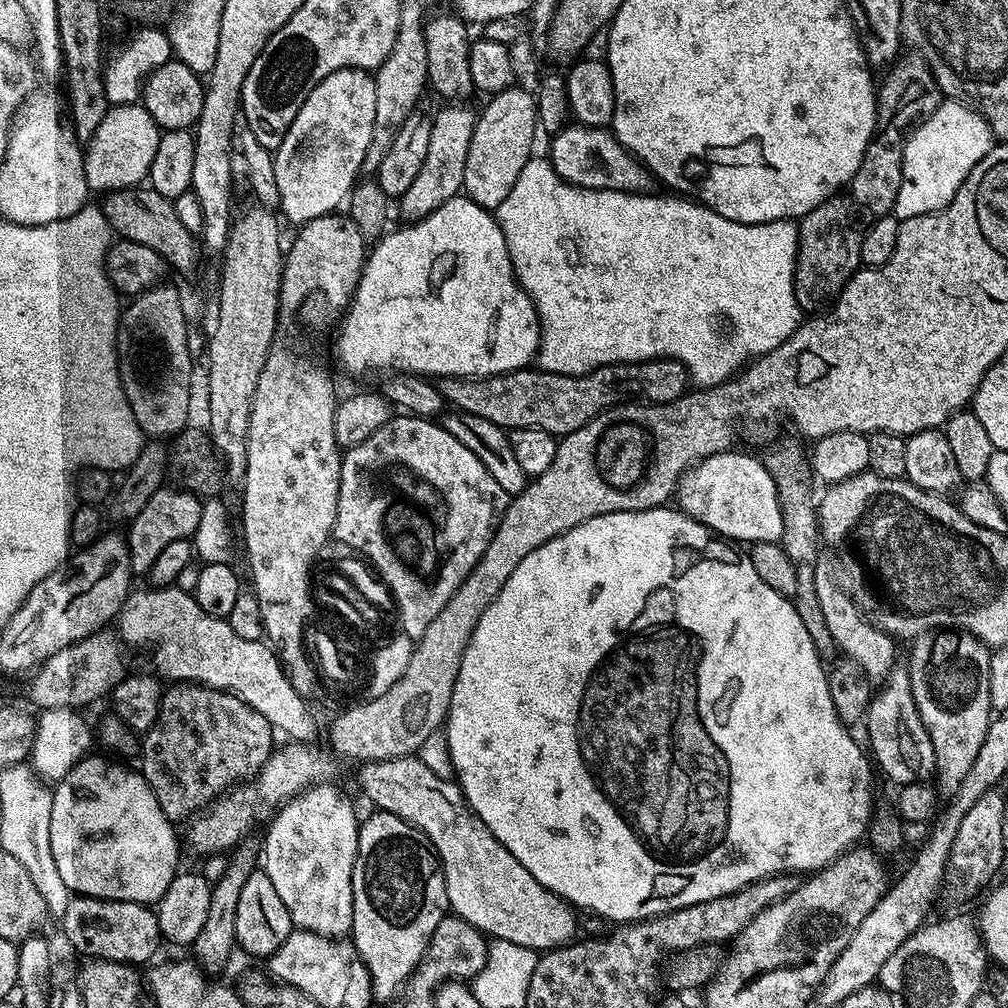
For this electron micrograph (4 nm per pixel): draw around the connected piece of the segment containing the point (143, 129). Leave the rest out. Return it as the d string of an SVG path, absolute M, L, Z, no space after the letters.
M141 103L113 105L99 123L98 130L90 141L91 181L94 184L96 181L102 192L126 190L143 179L145 181L152 169L161 135L160 125L154 122L153 115Z

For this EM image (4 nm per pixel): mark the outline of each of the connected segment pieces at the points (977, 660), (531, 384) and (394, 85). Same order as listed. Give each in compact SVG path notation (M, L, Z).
M966 631L956 632L944 632L938 633L937 636L923 636L917 640L911 641L910 647L912 649L908 652L908 661L906 661L906 667L908 669L908 677L910 678L910 690L912 691L912 697L916 703L916 709L918 714L922 718L922 722L926 726L926 730L930 734L930 742L934 746L934 754L936 755L936 772L938 773L938 780L940 776L939 791L945 794L951 794L958 791L959 784L963 782L967 774L970 772L970 768L975 765L975 759L978 758L979 751L982 749L982 744L987 736L988 725L994 719L994 711L992 712L992 696L994 700L994 692L988 689L988 660L990 664L990 652L988 656L988 644L985 641L980 640L978 637L974 637L971 633Z
M612 366L597 368L587 376L559 376L543 370L532 371L502 372L498 376L480 379L444 378L438 387L453 409L486 418L502 429L541 428L563 438L593 420L605 407L604 392L610 391L616 383L624 384L628 380L626 373Z
M423 21L416 24L416 28L408 28L408 24L400 24L399 34L392 50L385 57L382 72L386 79L393 80L389 85L379 85L376 94L375 122L372 127L372 138L367 153L363 155L359 169L366 176L374 176L381 168L382 161L390 152L394 138L400 132L401 125L409 119L410 109L417 102L422 88L426 86L427 72L427 44Z

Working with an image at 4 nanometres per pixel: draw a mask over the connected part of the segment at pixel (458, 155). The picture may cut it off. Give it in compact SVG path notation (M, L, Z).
M448 108L445 112L440 112L432 120L432 133L430 142L426 150L426 158L422 162L422 170L414 182L410 182L410 190L399 197L400 212L408 222L419 222L424 218L420 212L430 215L428 208L438 210L436 204L442 207L440 200L444 201L444 196L451 200L455 196L461 195L462 190L456 187L459 184L464 187L464 175L466 174L467 151L470 150L471 134L475 130L477 113L471 112L468 108Z

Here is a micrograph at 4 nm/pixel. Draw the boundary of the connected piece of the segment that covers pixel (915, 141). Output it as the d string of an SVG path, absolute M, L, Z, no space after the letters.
M952 98L947 102L940 102L937 109L919 125L920 129L903 145L903 164L901 189L898 190L894 212L897 217L928 216L931 212L940 212L958 194L962 182L974 170L978 162L994 147L992 125L980 114L975 107L959 99Z

